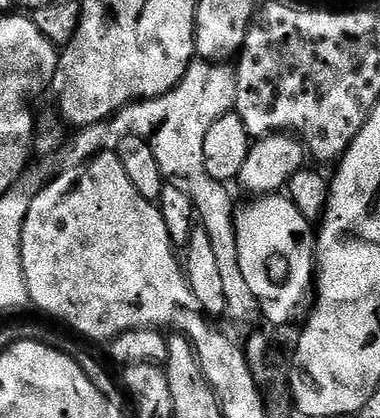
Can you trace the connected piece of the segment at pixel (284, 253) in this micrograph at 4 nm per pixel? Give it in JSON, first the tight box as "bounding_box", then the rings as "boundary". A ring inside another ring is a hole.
{"bounding_box":[236,194,316,324],"boundary":[[[284,194],[258,196],[247,202],[245,208],[240,206],[236,210],[242,278],[246,278],[250,291],[260,303],[261,317],[265,316],[272,324],[292,324],[305,315],[314,288],[316,232],[313,221],[302,218],[298,206]]]}

